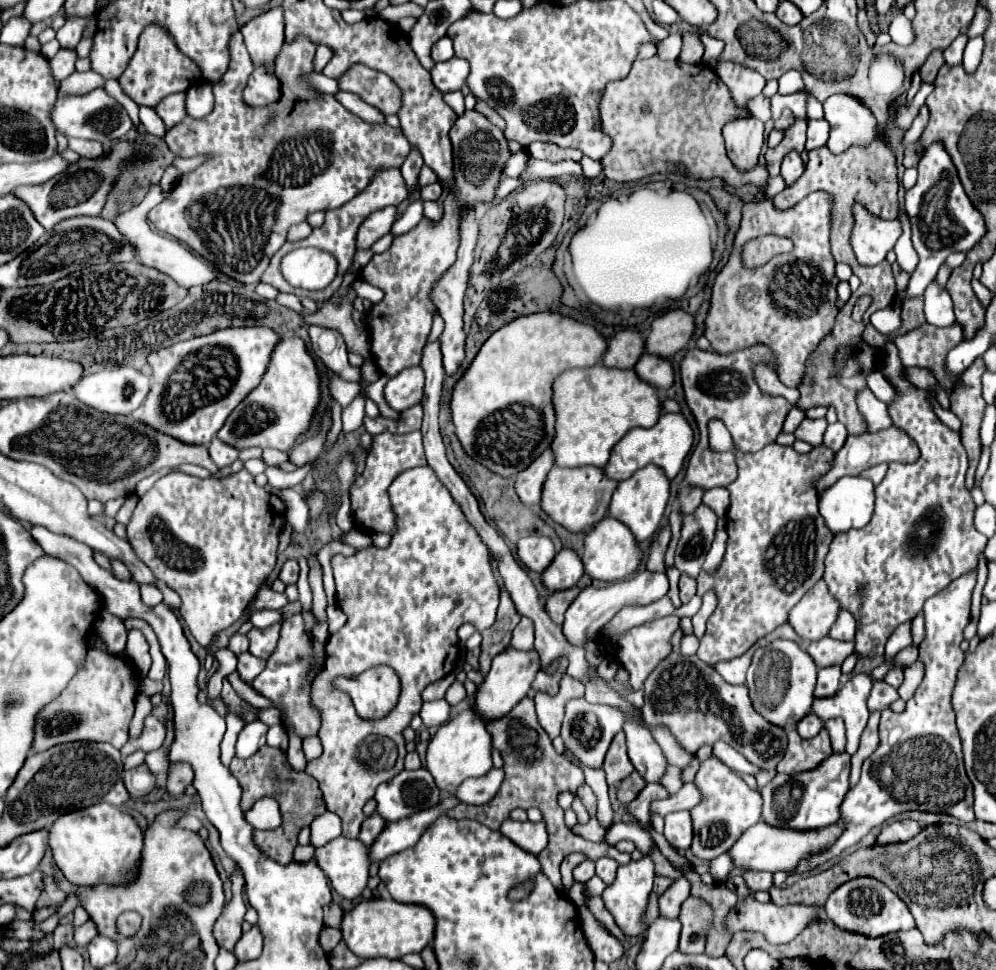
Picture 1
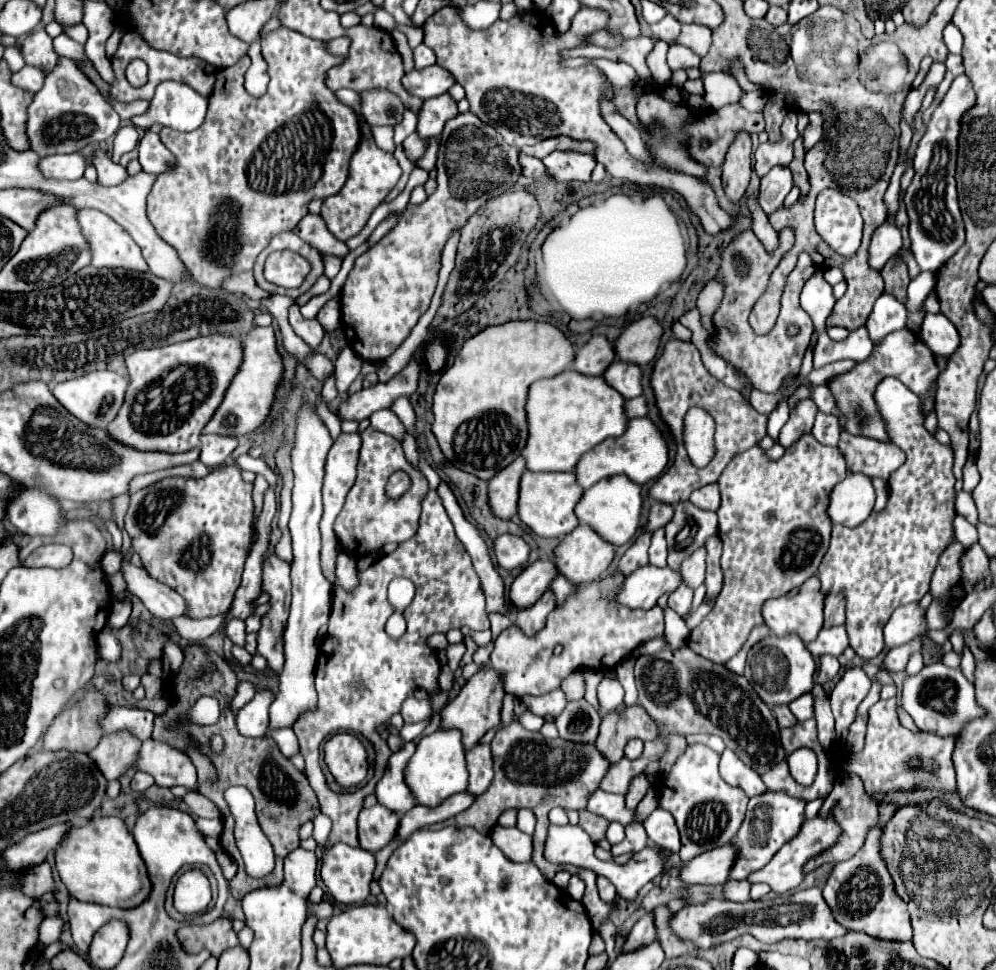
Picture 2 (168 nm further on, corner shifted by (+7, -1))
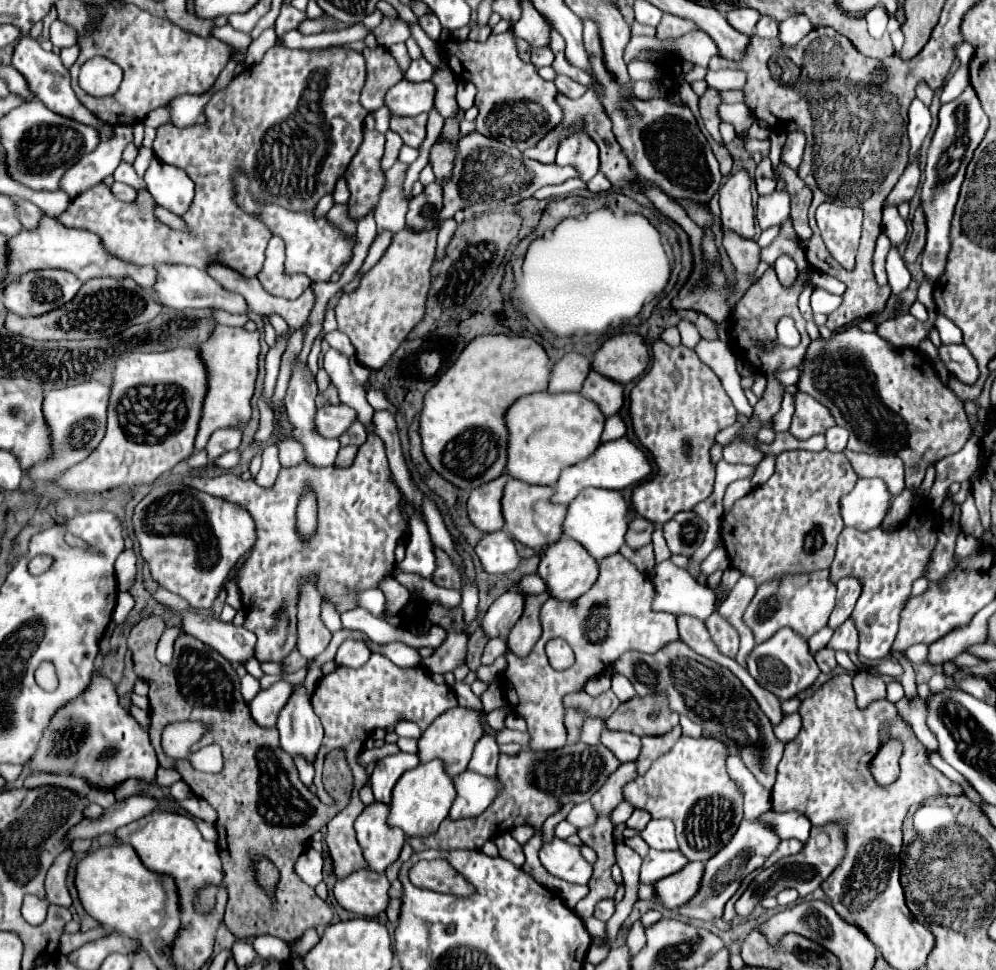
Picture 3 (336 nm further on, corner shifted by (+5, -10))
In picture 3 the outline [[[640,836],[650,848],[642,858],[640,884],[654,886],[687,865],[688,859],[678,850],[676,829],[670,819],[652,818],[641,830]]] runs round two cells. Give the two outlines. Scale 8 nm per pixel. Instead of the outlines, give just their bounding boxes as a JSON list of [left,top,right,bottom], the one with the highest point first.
[[640,818,678,851],[639,849,688,886]]

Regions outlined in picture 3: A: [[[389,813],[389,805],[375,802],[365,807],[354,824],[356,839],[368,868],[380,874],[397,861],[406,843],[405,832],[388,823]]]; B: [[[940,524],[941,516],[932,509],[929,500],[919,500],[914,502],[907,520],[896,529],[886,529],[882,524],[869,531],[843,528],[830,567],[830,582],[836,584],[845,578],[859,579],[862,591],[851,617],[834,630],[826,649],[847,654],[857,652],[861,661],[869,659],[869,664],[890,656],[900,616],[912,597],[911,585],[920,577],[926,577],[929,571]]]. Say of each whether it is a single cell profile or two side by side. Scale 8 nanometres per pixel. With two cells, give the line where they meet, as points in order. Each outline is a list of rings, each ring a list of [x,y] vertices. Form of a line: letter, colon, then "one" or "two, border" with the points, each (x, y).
A: one
B: two, border (850, 618), (857, 632), (857, 651)

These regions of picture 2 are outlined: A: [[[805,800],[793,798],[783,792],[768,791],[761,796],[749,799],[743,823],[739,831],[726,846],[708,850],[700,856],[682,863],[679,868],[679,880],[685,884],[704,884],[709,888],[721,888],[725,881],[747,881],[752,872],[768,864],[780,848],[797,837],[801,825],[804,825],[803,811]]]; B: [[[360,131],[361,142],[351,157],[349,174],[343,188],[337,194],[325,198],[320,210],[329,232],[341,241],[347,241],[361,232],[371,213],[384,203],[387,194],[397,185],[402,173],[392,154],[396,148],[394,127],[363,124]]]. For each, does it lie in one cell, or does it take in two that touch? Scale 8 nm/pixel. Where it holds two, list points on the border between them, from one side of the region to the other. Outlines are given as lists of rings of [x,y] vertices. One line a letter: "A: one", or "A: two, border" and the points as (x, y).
A: two, border (728, 845), (730, 844), (737, 851), (735, 860), (728, 872), (728, 879)
B: two, border (371, 126), (369, 132), (373, 141), (383, 150), (391, 153)

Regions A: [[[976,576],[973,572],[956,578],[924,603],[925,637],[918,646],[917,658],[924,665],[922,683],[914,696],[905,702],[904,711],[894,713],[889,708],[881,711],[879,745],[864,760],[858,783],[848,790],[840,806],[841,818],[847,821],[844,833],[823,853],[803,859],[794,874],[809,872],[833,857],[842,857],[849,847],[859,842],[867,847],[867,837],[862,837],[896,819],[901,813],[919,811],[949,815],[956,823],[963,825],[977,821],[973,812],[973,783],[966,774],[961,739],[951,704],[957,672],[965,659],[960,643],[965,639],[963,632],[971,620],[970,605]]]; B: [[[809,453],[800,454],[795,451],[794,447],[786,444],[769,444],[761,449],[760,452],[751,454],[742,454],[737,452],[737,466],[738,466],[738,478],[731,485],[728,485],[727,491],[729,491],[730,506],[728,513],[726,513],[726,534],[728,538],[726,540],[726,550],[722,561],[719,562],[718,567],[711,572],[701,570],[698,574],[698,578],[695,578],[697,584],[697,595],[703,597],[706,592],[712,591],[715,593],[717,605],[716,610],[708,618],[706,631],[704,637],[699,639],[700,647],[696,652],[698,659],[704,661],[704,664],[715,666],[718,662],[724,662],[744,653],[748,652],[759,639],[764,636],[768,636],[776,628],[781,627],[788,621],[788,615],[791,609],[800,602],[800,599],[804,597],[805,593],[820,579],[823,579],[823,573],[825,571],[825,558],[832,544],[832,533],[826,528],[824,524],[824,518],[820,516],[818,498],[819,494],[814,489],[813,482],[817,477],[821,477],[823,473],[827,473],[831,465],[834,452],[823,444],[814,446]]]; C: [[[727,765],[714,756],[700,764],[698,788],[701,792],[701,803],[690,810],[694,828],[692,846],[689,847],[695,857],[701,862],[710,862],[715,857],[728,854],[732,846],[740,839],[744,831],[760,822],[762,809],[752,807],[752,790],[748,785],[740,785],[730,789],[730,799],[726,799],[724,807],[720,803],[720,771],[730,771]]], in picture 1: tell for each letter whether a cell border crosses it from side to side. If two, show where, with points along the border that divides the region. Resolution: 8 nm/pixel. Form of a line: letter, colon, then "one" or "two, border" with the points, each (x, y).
A: one
B: one
C: one

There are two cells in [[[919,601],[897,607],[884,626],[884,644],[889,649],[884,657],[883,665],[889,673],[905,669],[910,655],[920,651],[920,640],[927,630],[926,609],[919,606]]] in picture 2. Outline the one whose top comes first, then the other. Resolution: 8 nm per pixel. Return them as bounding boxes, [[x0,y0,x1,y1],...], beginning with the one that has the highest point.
[[884,601,927,649],[883,637,921,673]]

